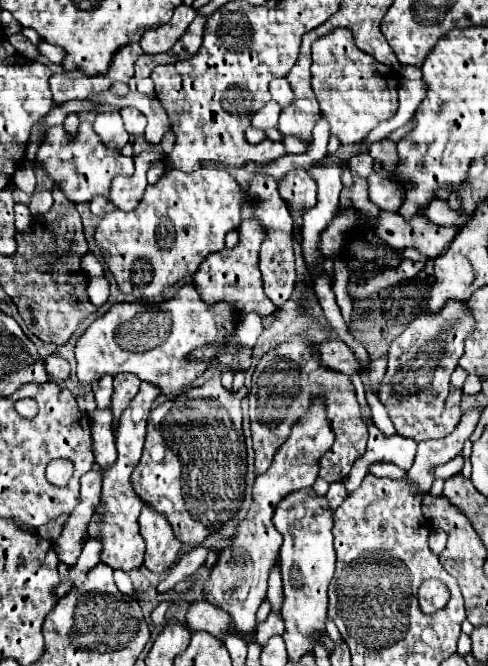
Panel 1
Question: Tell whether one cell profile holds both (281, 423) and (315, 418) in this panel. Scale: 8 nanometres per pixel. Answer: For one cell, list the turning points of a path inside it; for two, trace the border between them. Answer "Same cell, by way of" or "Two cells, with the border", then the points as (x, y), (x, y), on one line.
Two cells, with the border (278, 451), (290, 436), (295, 422), (301, 416), (304, 416), (316, 401), (321, 401), (324, 404), (331, 430), (334, 432), (334, 439)

